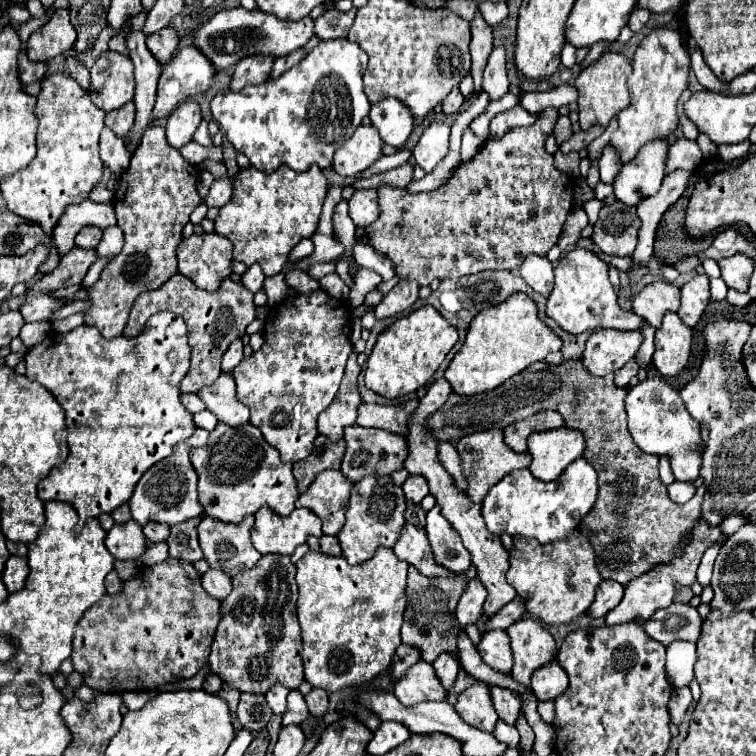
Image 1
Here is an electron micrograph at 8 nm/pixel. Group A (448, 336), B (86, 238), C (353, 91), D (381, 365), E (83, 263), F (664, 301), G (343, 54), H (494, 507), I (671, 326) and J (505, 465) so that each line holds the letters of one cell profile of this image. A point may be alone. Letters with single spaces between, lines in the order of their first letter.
A D
B
C G
E
F
H
I
J

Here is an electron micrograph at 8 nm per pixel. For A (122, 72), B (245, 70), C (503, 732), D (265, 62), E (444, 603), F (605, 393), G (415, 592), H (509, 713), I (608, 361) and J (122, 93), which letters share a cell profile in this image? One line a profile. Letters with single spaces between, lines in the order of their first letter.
A J
B D
C
E G
F
H
I

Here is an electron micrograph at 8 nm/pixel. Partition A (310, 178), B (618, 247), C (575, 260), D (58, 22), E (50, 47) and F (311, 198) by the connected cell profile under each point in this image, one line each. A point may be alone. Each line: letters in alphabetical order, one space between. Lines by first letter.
A F
B
C
D E

